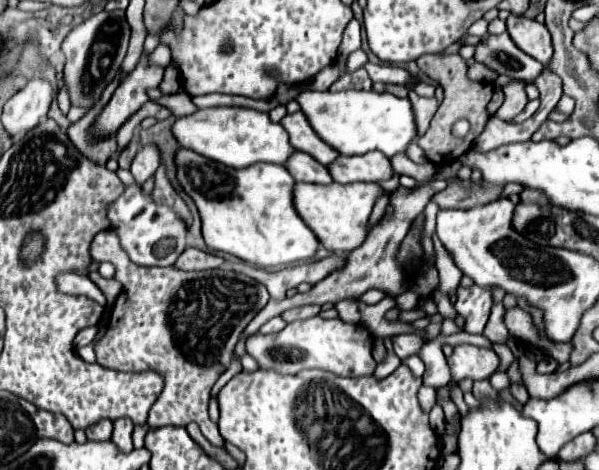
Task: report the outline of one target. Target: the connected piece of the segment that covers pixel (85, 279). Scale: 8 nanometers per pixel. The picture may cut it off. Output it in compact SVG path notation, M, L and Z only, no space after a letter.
M59 274L55 278L55 284L57 284L57 290L63 292L63 294L83 294L91 300L95 300L97 304L105 306L105 296L103 292L89 280L89 276L83 276L83 274Z

